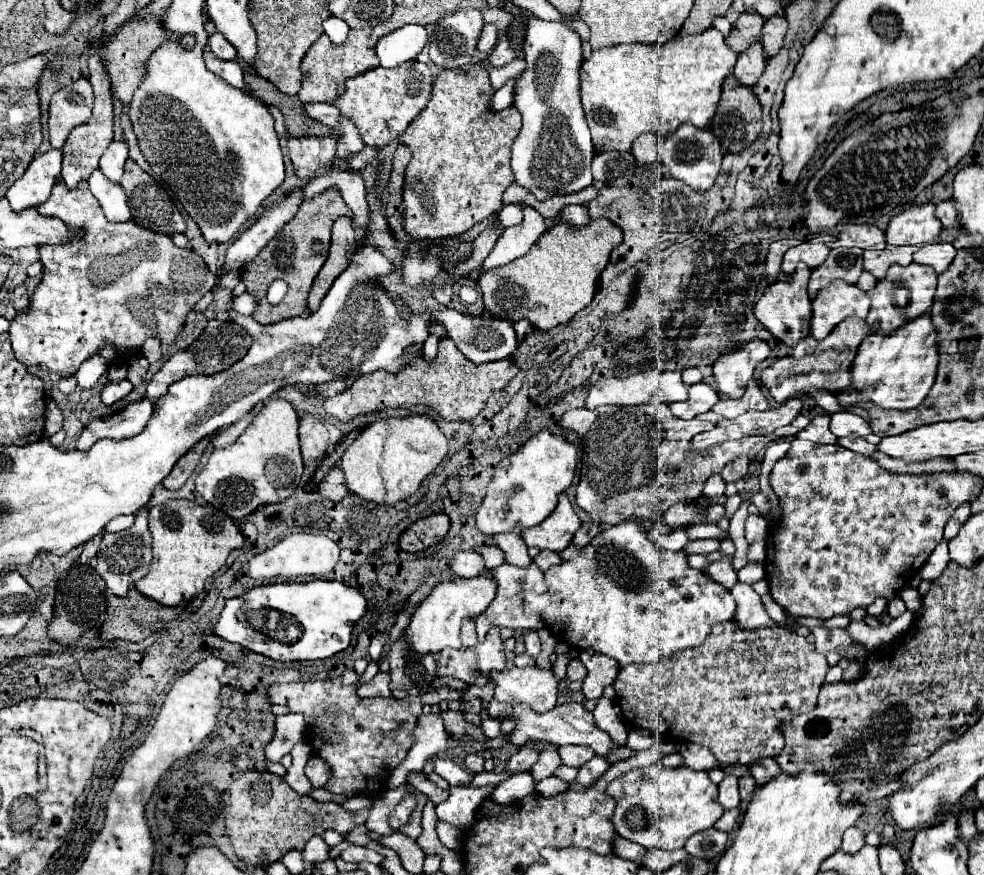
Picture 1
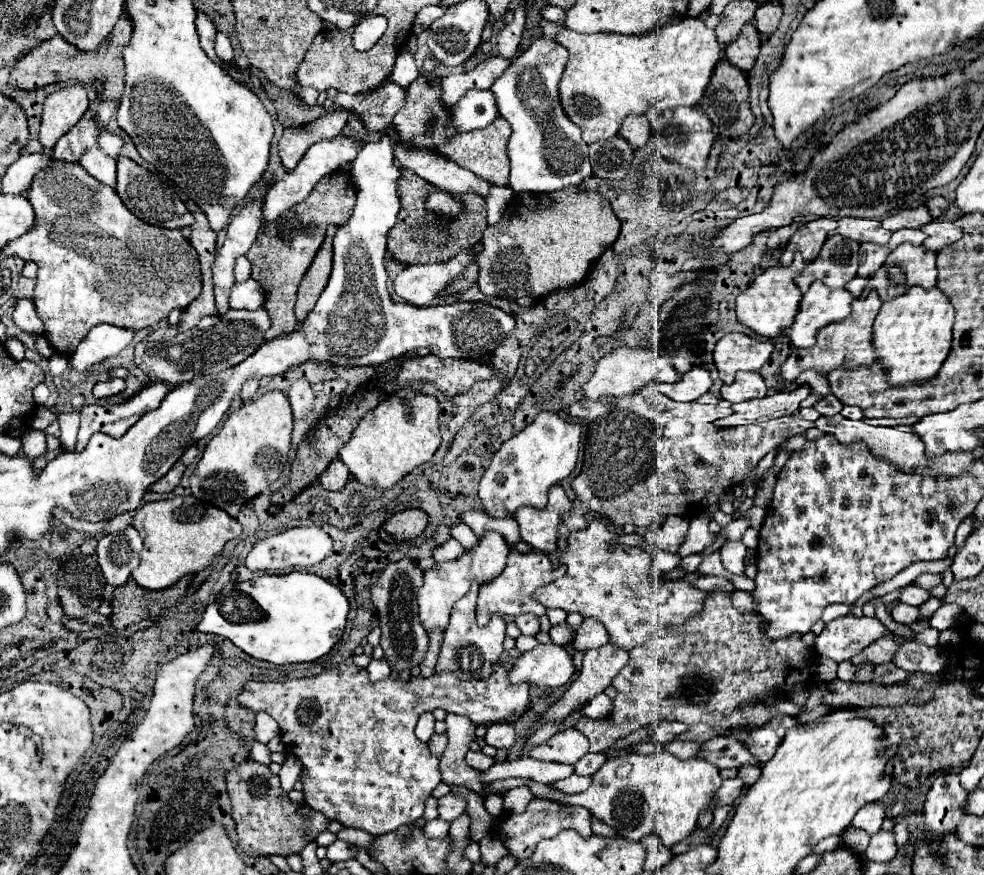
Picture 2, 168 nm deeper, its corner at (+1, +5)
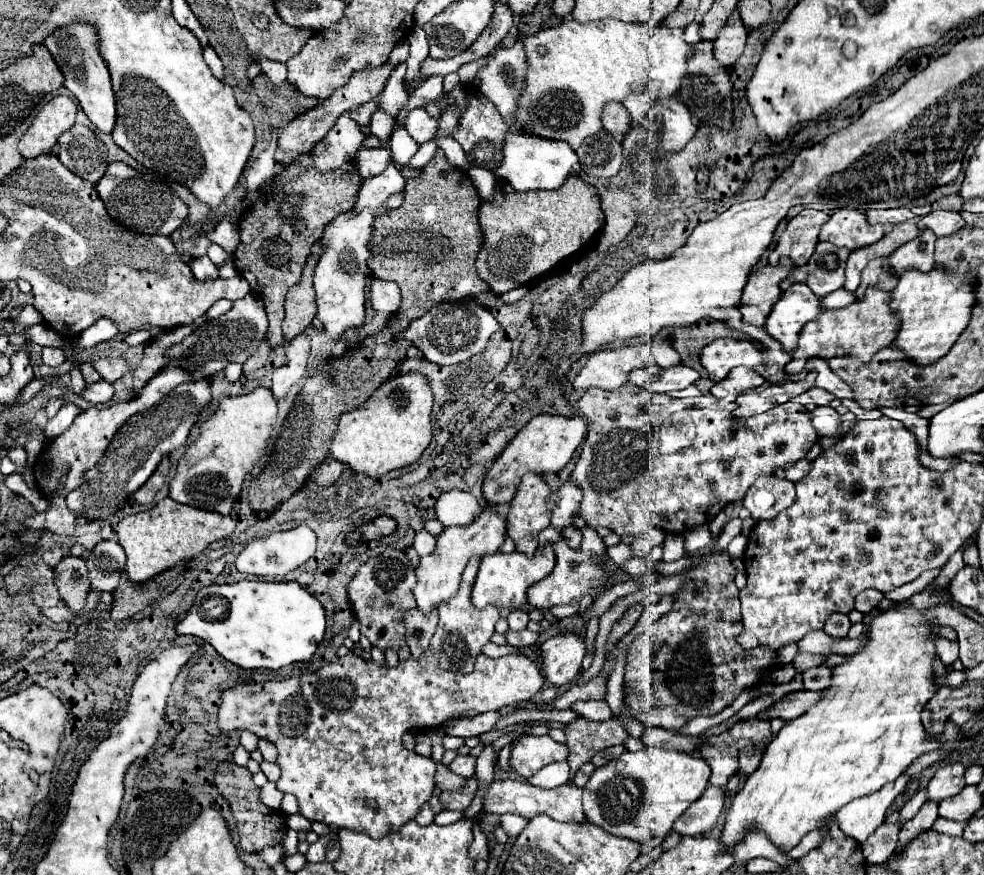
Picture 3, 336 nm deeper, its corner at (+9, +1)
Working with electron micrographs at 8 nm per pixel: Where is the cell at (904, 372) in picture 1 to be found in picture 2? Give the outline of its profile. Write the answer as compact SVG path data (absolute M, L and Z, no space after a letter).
M912 287L904 297L888 305L882 305L874 321L872 345L876 361L880 365L886 365L884 373L888 385L898 387L904 383L924 383L932 379L940 371L950 351L952 323L954 323L954 309L936 287L928 291Z

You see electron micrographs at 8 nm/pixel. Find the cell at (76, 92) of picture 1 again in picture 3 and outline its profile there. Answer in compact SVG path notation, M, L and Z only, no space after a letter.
M58 95L50 99L38 113L36 121L28 127L26 135L20 139L20 155L24 159L32 159L42 153L50 153L60 133L68 131L74 125L74 115L76 103L72 97Z

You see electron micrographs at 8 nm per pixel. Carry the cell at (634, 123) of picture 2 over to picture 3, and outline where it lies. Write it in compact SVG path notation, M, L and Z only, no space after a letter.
M616 101L606 103L604 111L602 111L602 125L616 139L622 139L622 135L630 129L630 115L626 113L626 107Z

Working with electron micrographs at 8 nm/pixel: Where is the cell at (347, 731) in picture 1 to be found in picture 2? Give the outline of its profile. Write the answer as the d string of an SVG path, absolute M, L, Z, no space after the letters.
M342 663L336 669L306 679L292 679L284 683L248 681L238 695L238 701L254 711L264 709L278 721L284 743L302 761L306 771L304 797L312 809L322 811L326 817L336 819L346 827L366 829L374 837L380 837L420 819L424 813L424 801L442 781L438 759L430 753L428 745L414 735L420 713L440 707L450 713L472 717L476 723L502 723L512 715L528 713L530 689L528 685L512 685L500 663L494 665L492 675L482 681L462 681L454 673L434 673L430 679L418 677L408 683L402 683L400 679L394 681L392 677L370 683L364 669Z

